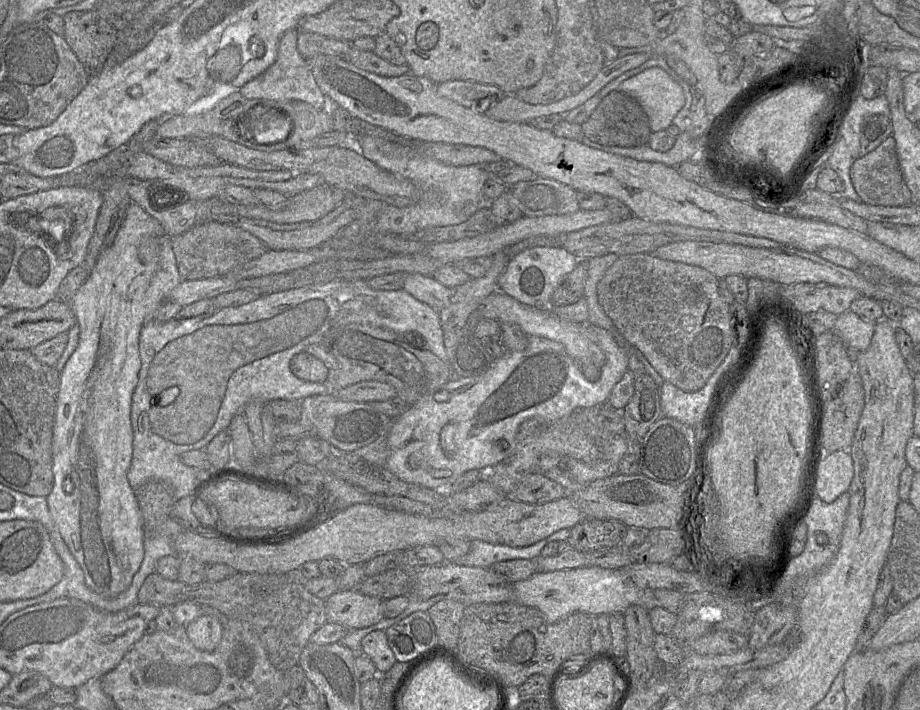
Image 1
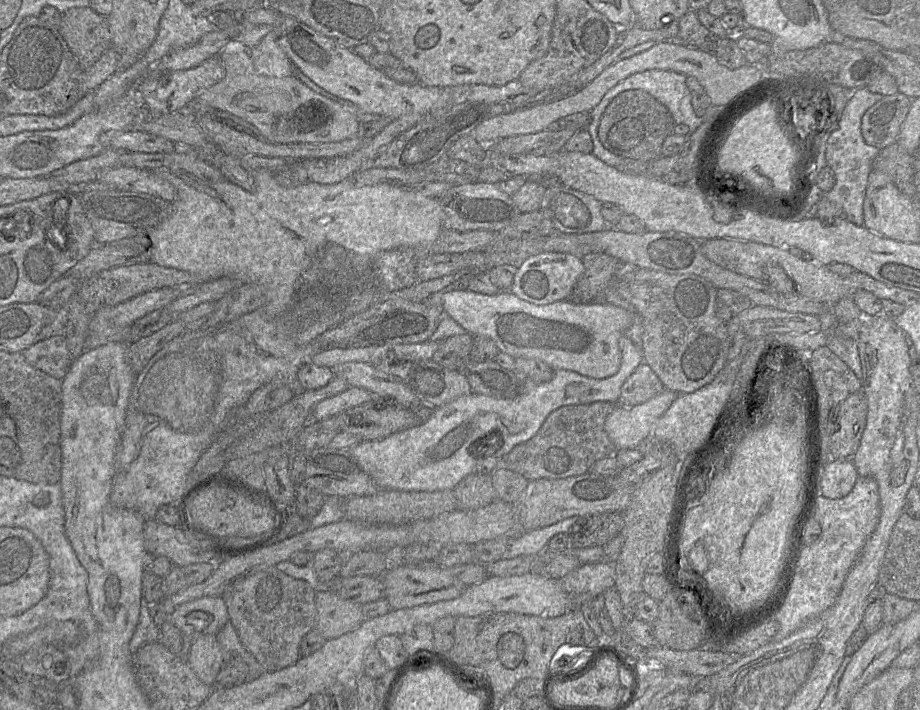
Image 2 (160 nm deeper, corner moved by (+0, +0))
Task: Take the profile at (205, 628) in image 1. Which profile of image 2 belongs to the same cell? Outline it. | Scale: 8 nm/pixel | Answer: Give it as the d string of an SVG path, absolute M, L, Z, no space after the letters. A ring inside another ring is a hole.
M202 634L191 641L187 663L196 676L207 685L215 685L223 664L223 651L214 634Z

